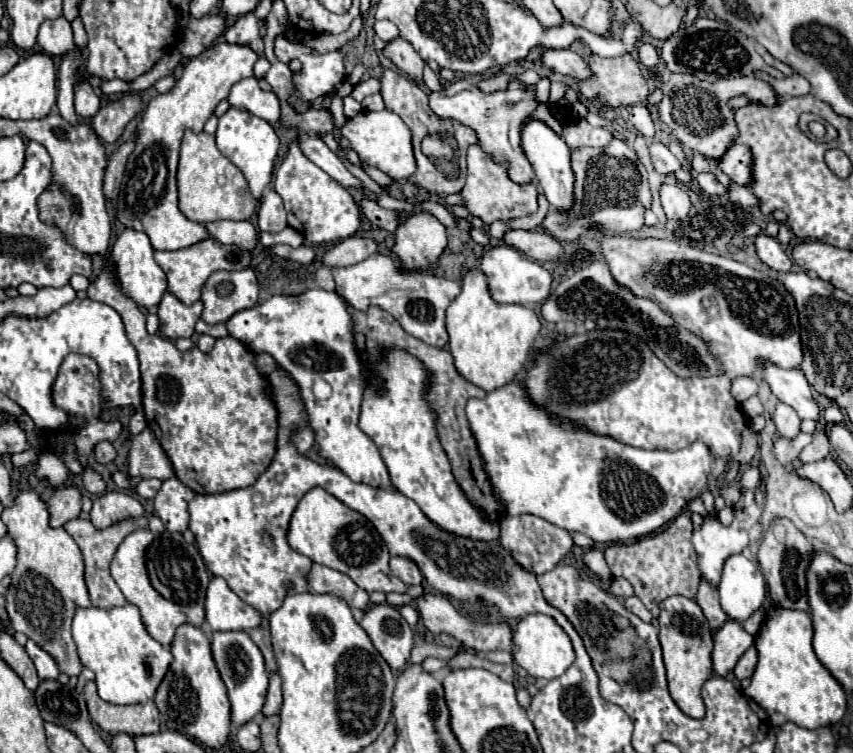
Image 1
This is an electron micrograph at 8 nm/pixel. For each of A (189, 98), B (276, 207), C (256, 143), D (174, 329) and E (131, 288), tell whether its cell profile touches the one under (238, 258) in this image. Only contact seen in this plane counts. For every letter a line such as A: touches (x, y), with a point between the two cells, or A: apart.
A: touches (182, 248)
B: apart
C: apart
D: touches (180, 299)
E: touches (161, 268)

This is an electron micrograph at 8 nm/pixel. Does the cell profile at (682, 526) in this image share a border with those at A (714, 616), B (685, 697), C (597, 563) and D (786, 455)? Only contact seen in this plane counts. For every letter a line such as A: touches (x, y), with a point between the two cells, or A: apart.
A: touches (697, 588)
B: touches (671, 596)
C: touches (606, 563)
D: apart

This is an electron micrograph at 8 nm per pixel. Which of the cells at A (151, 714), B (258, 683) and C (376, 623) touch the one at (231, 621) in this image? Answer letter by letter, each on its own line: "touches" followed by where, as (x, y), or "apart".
A: apart
B: touches (228, 630)
C: apart

